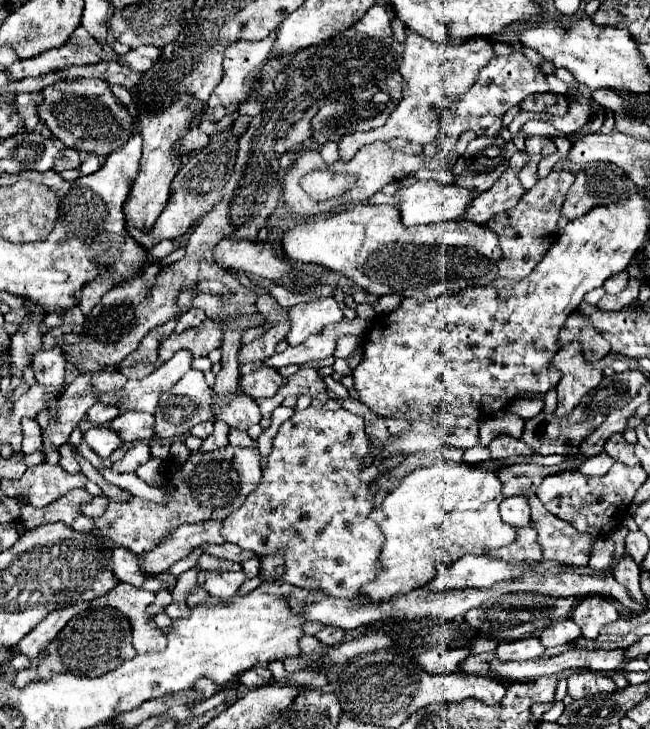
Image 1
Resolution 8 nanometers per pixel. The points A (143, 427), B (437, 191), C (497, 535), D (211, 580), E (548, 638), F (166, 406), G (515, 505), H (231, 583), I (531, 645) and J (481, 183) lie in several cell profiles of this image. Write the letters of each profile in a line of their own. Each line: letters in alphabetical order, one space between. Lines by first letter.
A
B
C
D H
E
F
G
I
J

